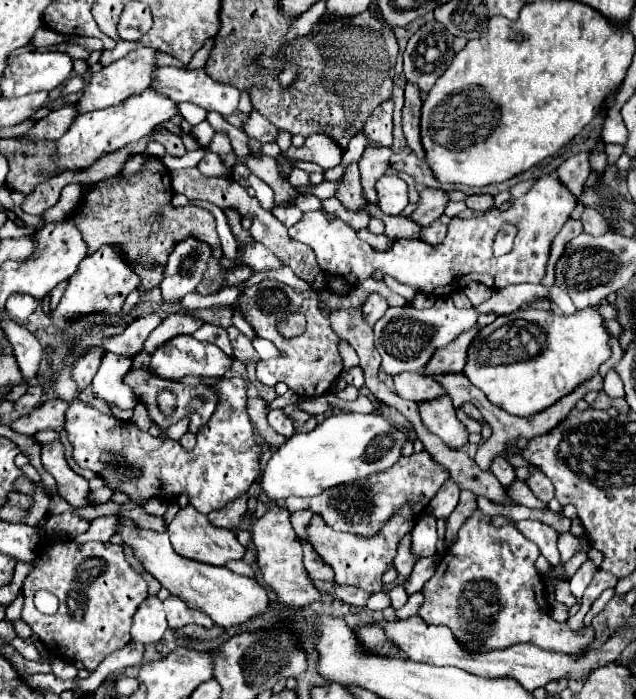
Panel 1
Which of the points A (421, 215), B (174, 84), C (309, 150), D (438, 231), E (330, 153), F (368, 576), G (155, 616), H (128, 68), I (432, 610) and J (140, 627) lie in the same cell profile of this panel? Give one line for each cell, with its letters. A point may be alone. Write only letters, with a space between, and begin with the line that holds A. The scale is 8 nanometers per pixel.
A
B
C E
D
F
G J
H
I

